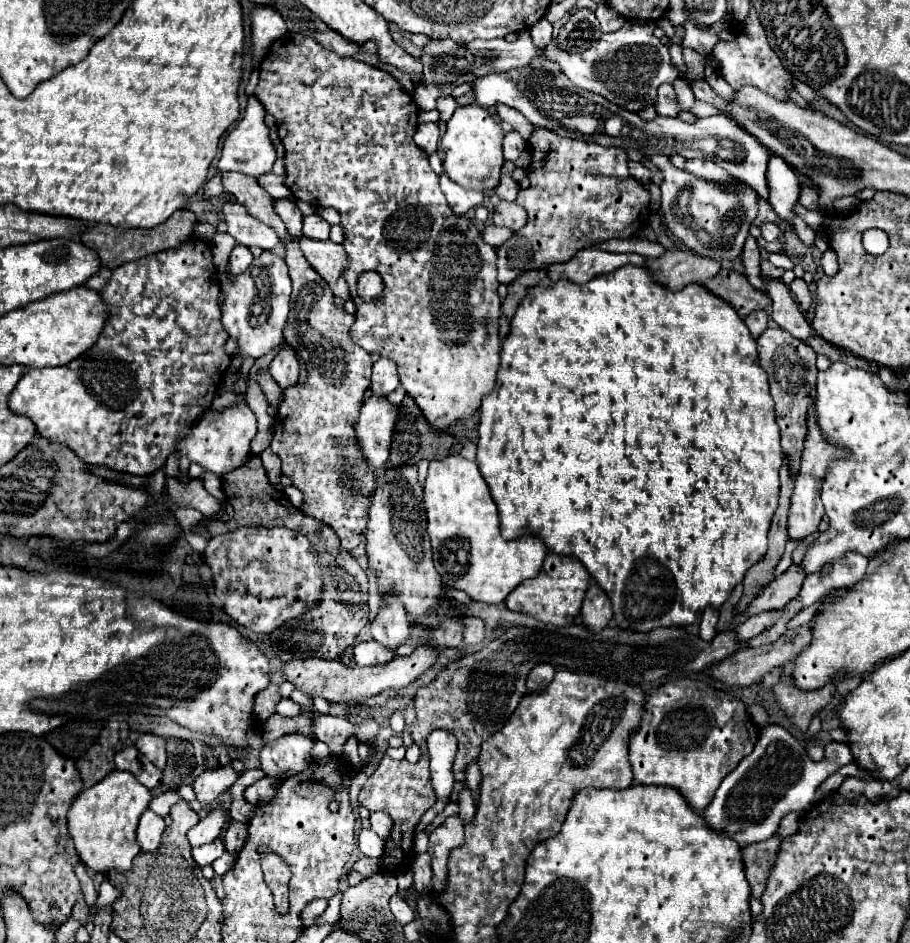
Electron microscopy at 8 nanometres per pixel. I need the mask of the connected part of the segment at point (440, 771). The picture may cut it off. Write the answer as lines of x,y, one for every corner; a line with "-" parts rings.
435,730
427,738
427,748
431,756
431,782
439,802
449,802
453,792
453,760
457,754
457,740
447,730

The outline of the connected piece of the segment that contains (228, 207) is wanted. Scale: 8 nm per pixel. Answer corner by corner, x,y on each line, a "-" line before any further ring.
226,200
222,212
227,223
227,232
245,246
259,246
263,250
273,250
279,244
279,236
267,224
255,220
243,206

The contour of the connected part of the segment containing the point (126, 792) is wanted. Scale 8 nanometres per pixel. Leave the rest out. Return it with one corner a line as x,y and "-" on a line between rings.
111,772
105,780
95,784
93,788
83,790
71,810
69,810
69,832
75,840
75,850
81,862
101,874
109,874
111,870
129,872
133,866
133,858
141,852
139,844
135,842
135,830
141,814
149,808
151,792
143,788
129,772

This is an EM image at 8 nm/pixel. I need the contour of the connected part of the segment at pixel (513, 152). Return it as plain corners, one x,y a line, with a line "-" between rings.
517,132
505,134
505,138
503,138
503,154
505,154
505,160
515,162
523,150
525,150
525,140

